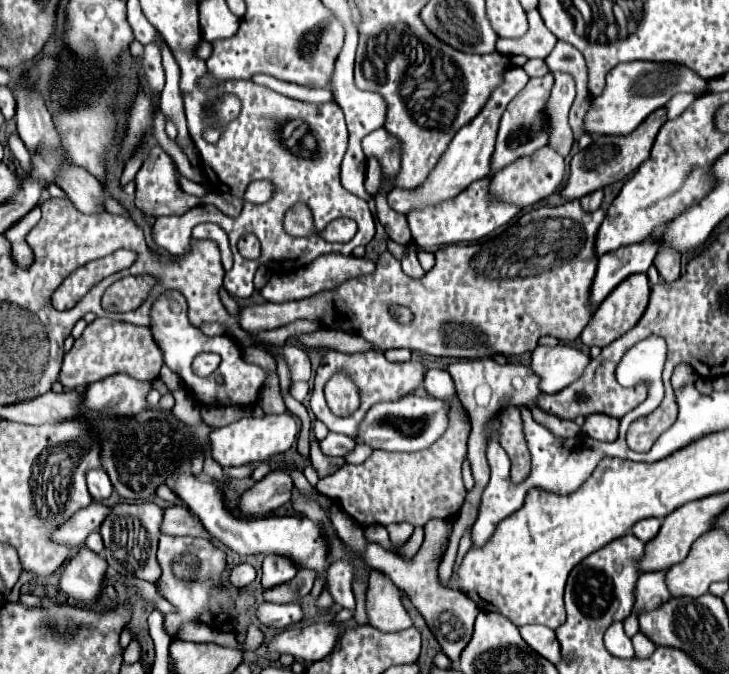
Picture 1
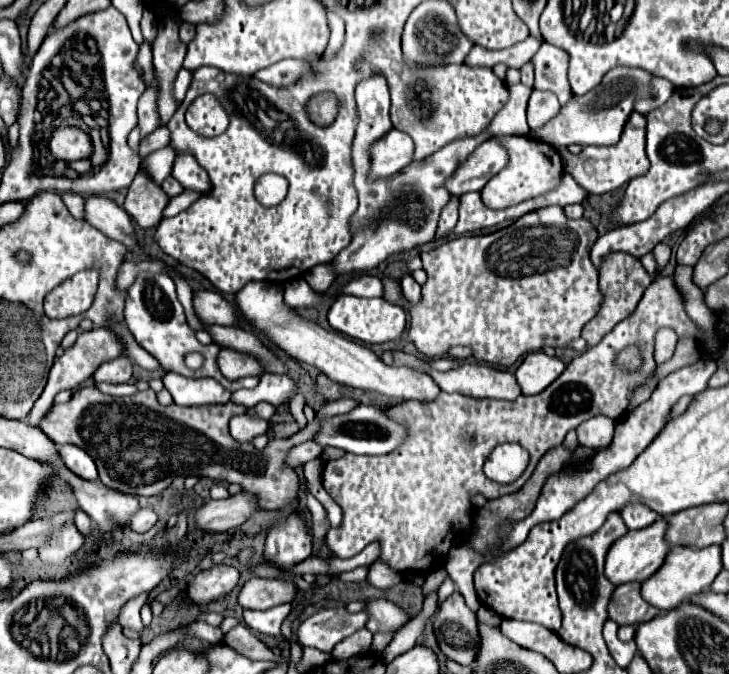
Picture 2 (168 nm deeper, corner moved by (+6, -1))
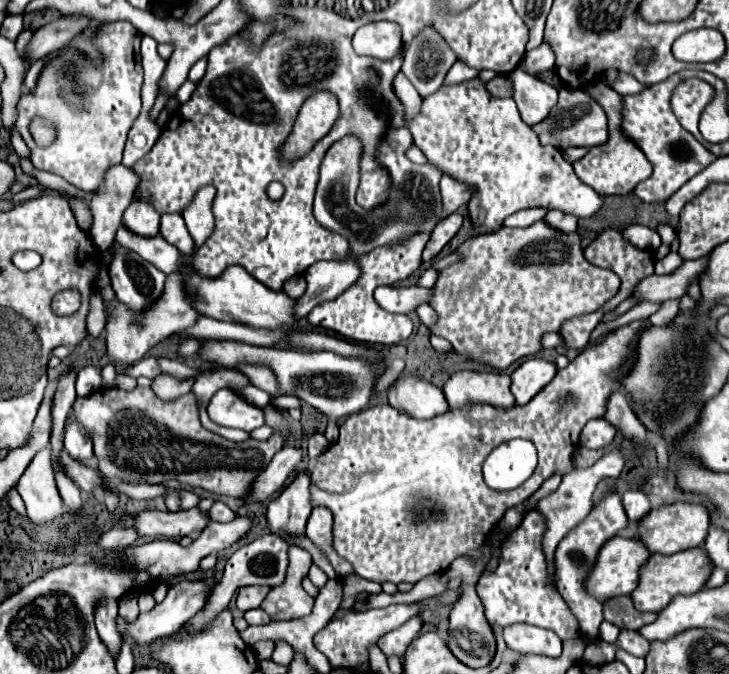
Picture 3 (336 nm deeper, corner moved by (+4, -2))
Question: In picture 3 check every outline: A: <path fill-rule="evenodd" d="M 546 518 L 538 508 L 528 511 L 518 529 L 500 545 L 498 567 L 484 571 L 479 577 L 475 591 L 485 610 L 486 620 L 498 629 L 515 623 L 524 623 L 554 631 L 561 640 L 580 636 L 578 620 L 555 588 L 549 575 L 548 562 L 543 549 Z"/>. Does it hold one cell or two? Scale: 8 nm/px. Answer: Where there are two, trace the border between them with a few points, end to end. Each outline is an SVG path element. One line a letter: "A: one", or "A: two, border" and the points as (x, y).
A: one

